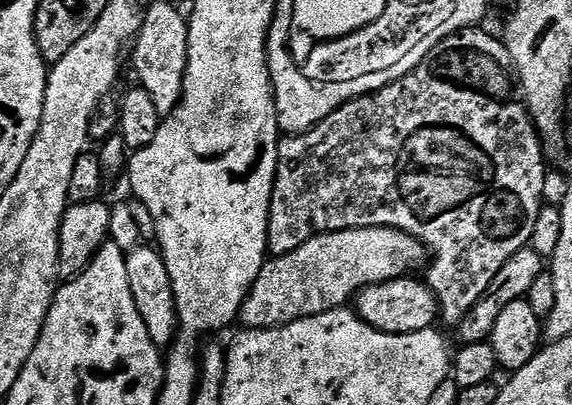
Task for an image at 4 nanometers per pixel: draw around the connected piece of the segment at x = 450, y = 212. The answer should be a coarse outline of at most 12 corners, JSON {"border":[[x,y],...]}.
{"border":[[504,41],[277,144],[269,249],[386,226],[455,328],[547,159]]}

